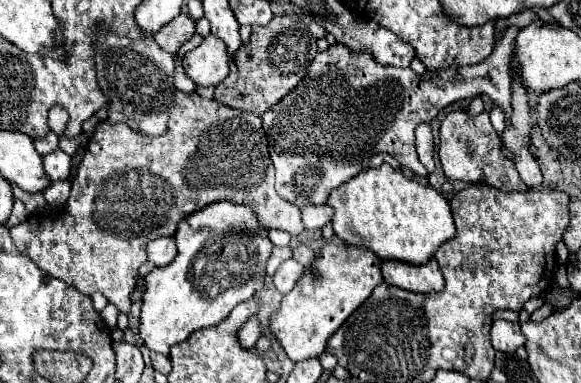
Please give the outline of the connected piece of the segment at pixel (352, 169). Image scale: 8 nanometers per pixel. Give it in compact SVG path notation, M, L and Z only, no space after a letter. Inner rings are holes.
M507 27L503 37L495 43L489 59L471 65L471 67L451 67L447 71L427 71L425 75L417 75L411 69L379 65L373 61L369 53L353 53L345 45L331 45L327 51L319 51L305 73L305 79L297 83L281 103L275 103L263 119L263 131L269 141L269 157L275 165L275 189L277 193L297 207L305 205L323 205L327 195L355 177L361 167L367 165L367 157L375 153L389 153L403 167L413 173L427 177L427 169L421 165L415 151L415 127L419 123L431 121L437 117L447 105L469 99L477 95L489 95L495 105L499 105L505 113L505 121L511 121L511 75L509 75L509 57L513 53L513 41L517 37L519 27Z

